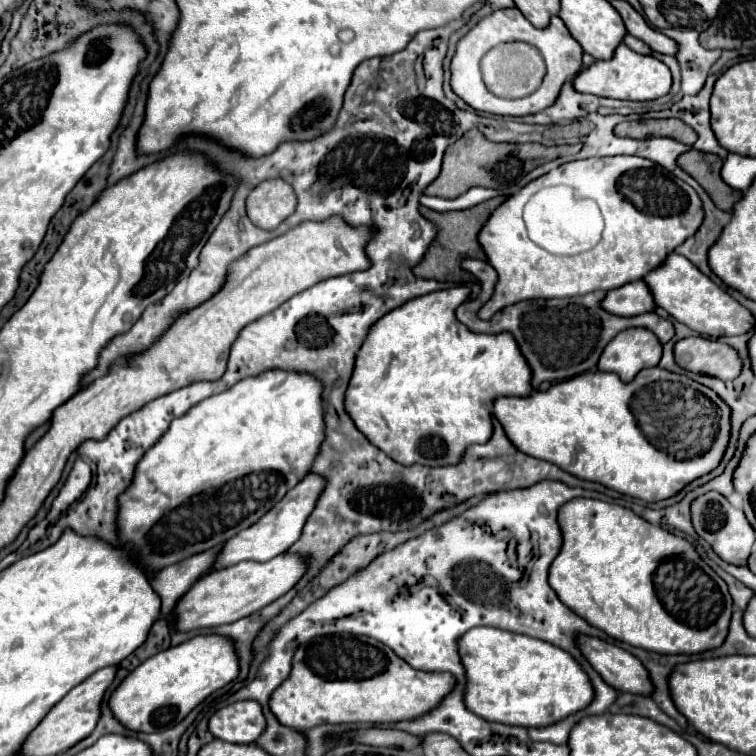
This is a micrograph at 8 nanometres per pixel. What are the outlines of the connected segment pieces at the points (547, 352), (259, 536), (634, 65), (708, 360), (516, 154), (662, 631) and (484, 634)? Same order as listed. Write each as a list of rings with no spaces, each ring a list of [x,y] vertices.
[[[464,260],[462,268],[472,272],[480,280],[482,292],[478,294],[478,298],[460,304],[456,310],[456,318],[462,324],[466,324],[472,332],[484,332],[484,334],[498,334],[504,330],[512,332],[524,358],[528,360],[528,364],[532,368],[534,388],[540,388],[542,382],[550,382],[550,384],[562,382],[562,380],[574,378],[578,374],[584,374],[584,372],[596,368],[604,348],[614,340],[614,336],[618,332],[622,332],[626,328],[632,328],[632,326],[648,328],[658,336],[658,340],[662,344],[666,344],[674,338],[672,322],[658,316],[656,312],[640,314],[640,316],[632,316],[632,318],[614,316],[614,314],[606,312],[602,308],[602,300],[604,300],[606,292],[590,292],[586,296],[574,296],[574,298],[564,298],[564,300],[562,298],[526,300],[526,302],[512,304],[512,306],[496,312],[496,316],[492,316],[490,322],[484,322],[478,318],[478,310],[490,300],[490,294],[496,286],[498,274],[484,260]]]
[[[308,474],[296,488],[292,488],[274,508],[272,512],[266,512],[264,518],[260,518],[256,524],[252,524],[252,528],[246,528],[244,532],[236,534],[232,540],[228,540],[214,564],[214,570],[220,568],[228,568],[234,566],[242,560],[254,560],[254,562],[266,562],[270,558],[274,558],[276,554],[286,552],[298,538],[300,532],[308,520],[308,516],[312,514],[312,508],[316,508],[316,500],[320,498],[320,492],[324,492],[324,476],[314,476]]]
[[[620,44],[612,60],[596,60],[590,68],[582,70],[574,78],[574,88],[578,92],[620,98],[620,100],[656,100],[666,96],[672,86],[670,68],[654,56],[642,56],[632,52],[626,44]]]
[[[692,336],[676,342],[674,356],[682,368],[720,380],[734,380],[740,376],[742,368],[742,360],[736,348],[704,336]]]
[[[470,130],[460,138],[456,144],[452,144],[442,162],[440,176],[426,188],[428,196],[440,196],[440,198],[458,198],[464,192],[468,192],[474,186],[494,188],[504,192],[508,186],[518,184],[522,176],[526,176],[530,170],[538,168],[544,162],[550,162],[554,158],[562,156],[556,148],[546,148],[542,144],[512,144],[512,142],[490,142],[484,138],[482,132]]]
[[[592,498],[564,504],[558,516],[564,542],[548,582],[572,612],[614,640],[658,654],[690,656],[724,644],[732,598],[724,580],[700,560],[688,540],[646,522],[630,508]]]
[[[472,628],[458,644],[468,676],[464,702],[488,722],[546,728],[588,708],[594,700],[592,682],[582,666],[548,642],[496,628]]]

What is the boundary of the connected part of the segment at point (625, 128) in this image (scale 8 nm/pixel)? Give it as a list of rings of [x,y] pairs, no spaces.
[[[642,120],[642,122],[622,122],[614,130],[618,136],[648,138],[648,136],[668,136],[692,146],[696,142],[696,132],[688,128],[682,120]]]

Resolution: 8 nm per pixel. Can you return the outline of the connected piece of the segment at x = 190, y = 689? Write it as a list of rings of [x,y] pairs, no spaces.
[[[200,634],[142,662],[112,694],[110,708],[130,730],[158,732],[158,724],[174,726],[182,722],[204,698],[230,684],[238,672],[234,640],[220,634]]]

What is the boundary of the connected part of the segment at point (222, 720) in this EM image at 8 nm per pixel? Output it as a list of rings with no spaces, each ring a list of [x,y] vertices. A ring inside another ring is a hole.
[[[244,700],[220,708],[210,718],[208,728],[224,742],[254,744],[266,730],[266,718],[256,700]]]

